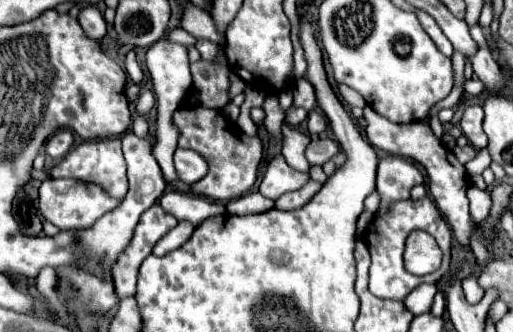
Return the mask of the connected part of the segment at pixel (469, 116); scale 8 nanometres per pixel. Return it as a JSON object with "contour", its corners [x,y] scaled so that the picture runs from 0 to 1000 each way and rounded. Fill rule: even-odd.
{"contour":[[[916,316],[916,322],[904,328],[901,364],[897,364],[901,401],[912,413],[912,425],[928,449],[945,446],[951,434],[951,416],[940,395],[940,358],[943,358],[940,322],[936,316]]]}

